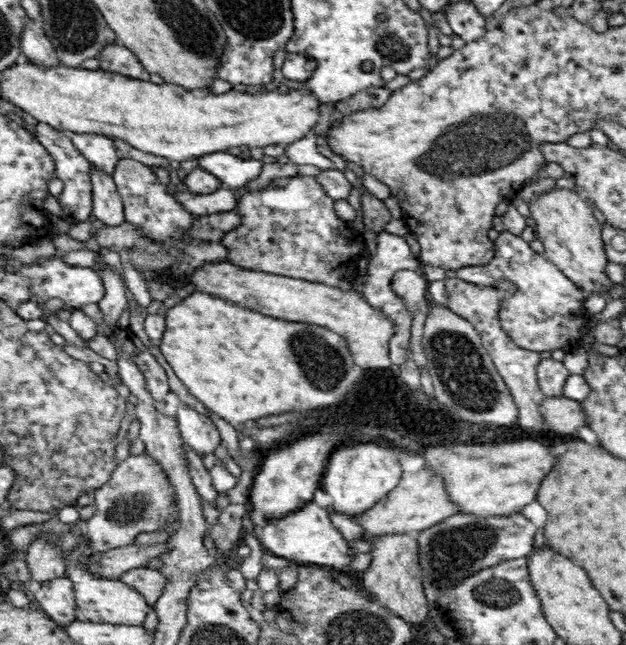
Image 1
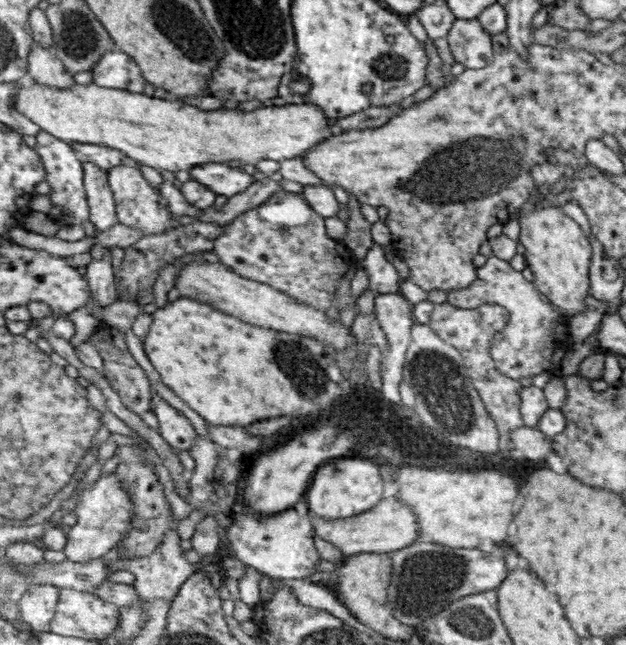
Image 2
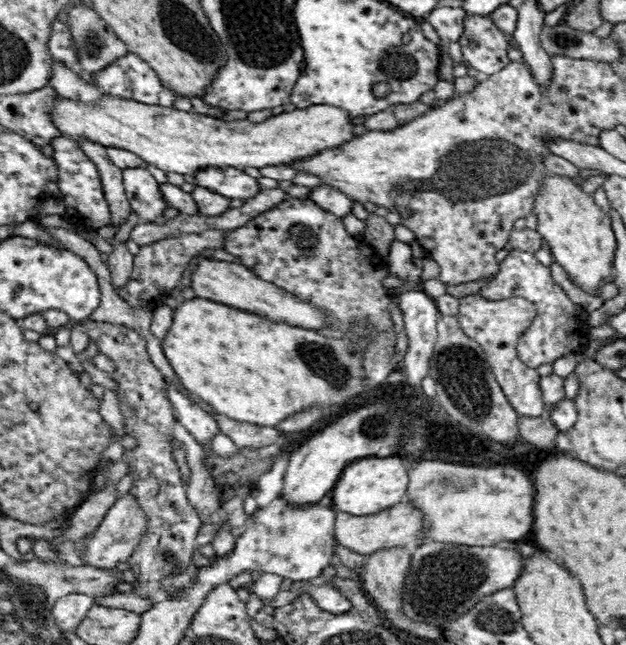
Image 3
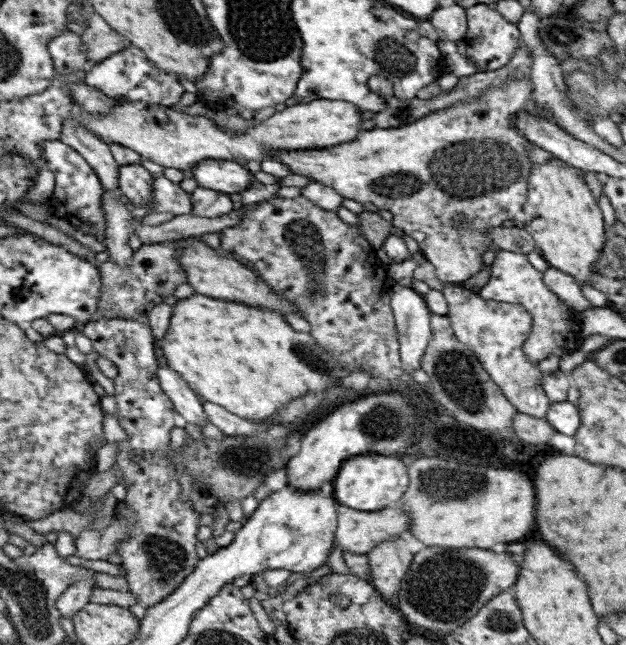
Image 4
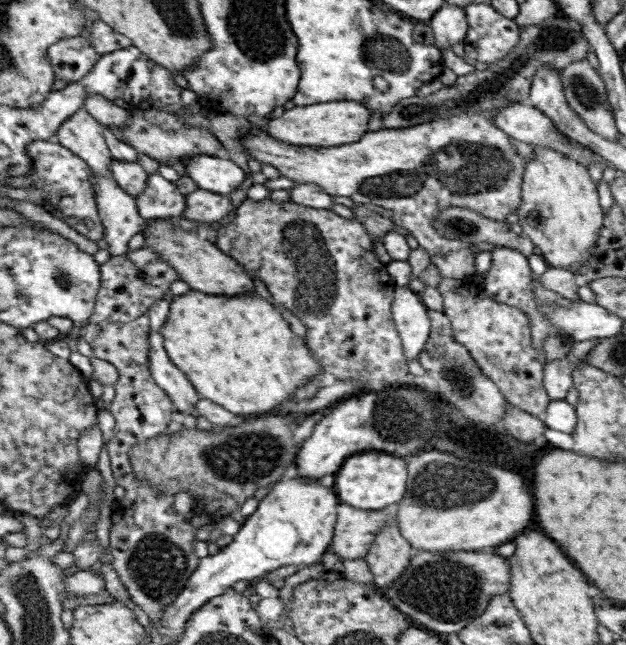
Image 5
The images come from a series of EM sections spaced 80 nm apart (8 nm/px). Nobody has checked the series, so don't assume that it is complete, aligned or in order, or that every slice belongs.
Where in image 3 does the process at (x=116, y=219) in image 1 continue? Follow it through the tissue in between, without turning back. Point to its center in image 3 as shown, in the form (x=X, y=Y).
(x=112, y=178)

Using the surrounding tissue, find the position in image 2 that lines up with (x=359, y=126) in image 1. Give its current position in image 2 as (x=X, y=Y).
(x=355, y=146)

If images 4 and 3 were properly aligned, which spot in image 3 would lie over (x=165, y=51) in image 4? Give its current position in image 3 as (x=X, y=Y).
(x=163, y=57)

